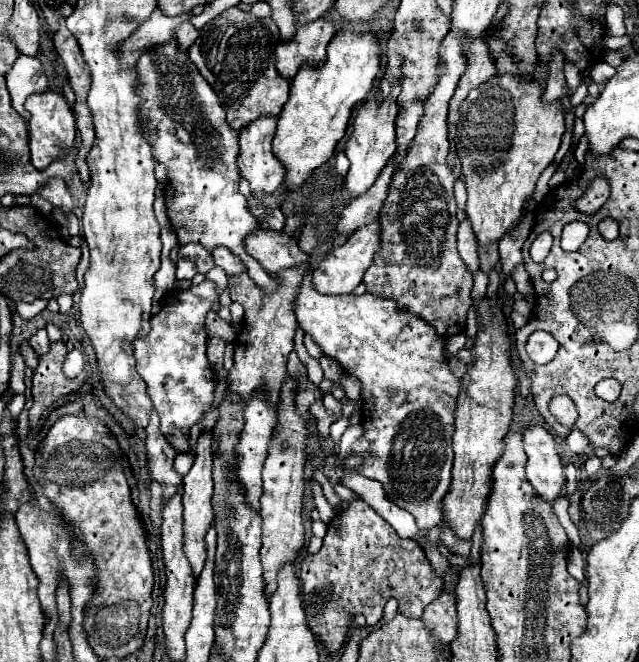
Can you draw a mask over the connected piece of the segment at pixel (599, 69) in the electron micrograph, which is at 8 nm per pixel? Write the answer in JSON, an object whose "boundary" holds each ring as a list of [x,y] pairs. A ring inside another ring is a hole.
{"boundary":[[[597,63],[593,69],[591,69],[591,77],[593,79],[611,79],[615,75],[615,69],[607,63]]]}

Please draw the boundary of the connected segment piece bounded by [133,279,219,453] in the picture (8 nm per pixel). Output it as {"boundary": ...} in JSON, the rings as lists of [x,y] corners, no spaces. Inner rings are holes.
{"boundary":[[[205,279],[187,291],[169,293],[163,309],[151,319],[151,331],[147,337],[133,341],[137,373],[147,385],[147,395],[153,401],[155,411],[161,419],[161,431],[175,451],[189,451],[189,429],[209,411],[215,391],[215,373],[209,367],[205,345],[205,315],[219,301],[217,287],[213,281]]]}

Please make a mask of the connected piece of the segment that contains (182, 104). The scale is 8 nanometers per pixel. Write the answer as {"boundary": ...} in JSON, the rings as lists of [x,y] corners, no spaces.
{"boundary":[[[177,41],[165,43],[163,47],[155,47],[155,51],[147,51],[147,55],[141,55],[141,59],[137,61],[137,67],[139,75],[143,75],[143,87],[139,87],[139,109],[147,119],[147,141],[155,151],[155,159],[167,165],[169,171],[169,183],[165,187],[165,205],[171,227],[177,233],[177,245],[183,247],[187,243],[199,243],[209,253],[213,253],[215,247],[227,247],[231,253],[241,257],[241,261],[247,265],[249,277],[267,295],[275,293],[281,283],[273,279],[261,267],[261,263],[245,251],[245,239],[255,229],[259,229],[259,221],[251,215],[251,211],[247,209],[247,199],[239,193],[239,133],[233,127],[229,127],[225,119],[225,109],[219,103],[215,91],[199,75],[199,71],[195,71],[195,65],[187,59],[187,53],[181,53],[177,49]]]}

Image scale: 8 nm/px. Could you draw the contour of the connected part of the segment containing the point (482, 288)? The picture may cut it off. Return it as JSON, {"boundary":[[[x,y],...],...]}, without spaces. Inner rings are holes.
{"boundary":[[[479,269],[479,271],[473,275],[473,279],[475,279],[475,285],[473,285],[471,297],[473,297],[475,301],[479,301],[479,299],[485,297],[485,291],[487,291],[487,275]]]}

